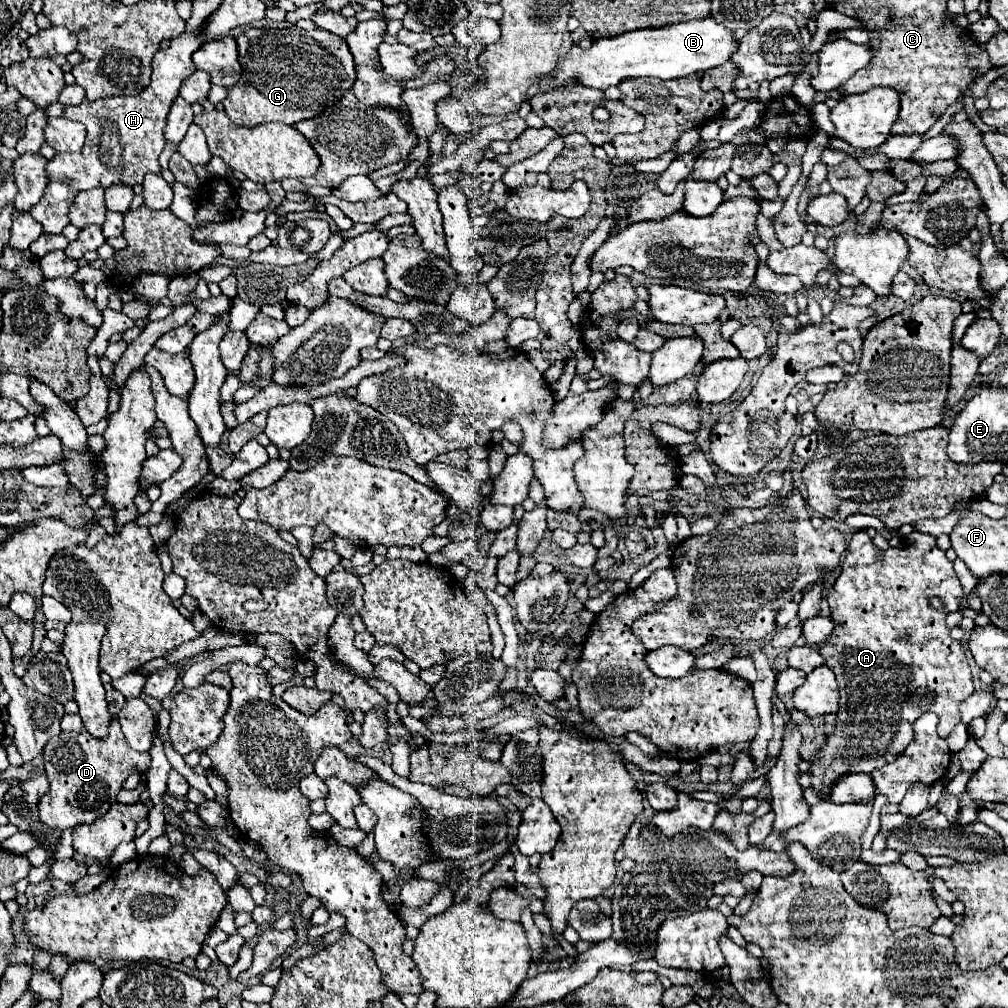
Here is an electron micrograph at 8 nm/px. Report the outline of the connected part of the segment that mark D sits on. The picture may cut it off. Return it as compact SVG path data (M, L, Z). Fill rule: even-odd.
M111 721L107 741L97 741L95 737L89 737L87 731L61 731L53 737L43 749L49 791L39 801L39 821L65 831L67 827L93 823L105 815L115 803L125 779L131 773L147 773L151 765L149 753L129 749L123 739L119 721Z

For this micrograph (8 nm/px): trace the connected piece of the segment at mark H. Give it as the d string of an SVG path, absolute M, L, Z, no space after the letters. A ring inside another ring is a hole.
M185 31L179 37L171 39L169 49L159 49L155 53L151 83L139 95L119 95L97 101L83 99L81 105L65 107L63 117L71 121L81 121L87 129L87 141L83 151L57 153L45 167L49 175L49 185L41 201L29 211L31 217L43 225L43 233L61 235L63 227L69 225L69 207L73 205L79 191L93 187L107 189L111 185L133 187L135 183L143 183L143 177L147 173L161 173L159 153L165 147L165 119L179 93L181 83L195 71L191 55L203 43L205 41L197 41Z

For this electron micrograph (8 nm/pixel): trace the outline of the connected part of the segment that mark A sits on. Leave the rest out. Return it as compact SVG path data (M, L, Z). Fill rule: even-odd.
M859 531L853 535L849 547L847 547L847 555L845 555L845 561L843 561L843 569L837 577L837 581L833 583L833 587L829 589L829 595L827 595L827 603L829 603L829 609L831 609L831 617L833 617L833 623L835 623L835 631L831 633L831 637L821 645L819 653L825 657L825 663L829 665L829 669L835 673L837 677L837 683L839 683L839 691L841 691L841 699L839 699L839 711L837 711L837 725L833 729L833 733L827 735L825 743L821 743L817 747L817 757L811 761L811 767L809 767L809 773L811 773L811 787L815 791L829 791L839 777L843 775L851 775L851 773L865 773L865 775L871 775L873 771L881 769L883 765L895 761L901 753L905 753L907 745L913 741L913 723L927 711L931 713L937 713L939 715L939 725L937 725L937 733L939 737L947 737L953 727L959 723L959 703L969 697L973 693L973 679L971 679L971 667L967 663L967 657L965 657L965 649L959 641L951 639L947 627L945 627L945 617L953 611L959 609L959 597L963 595L963 589L961 589L961 583L955 575L955 569L953 569L953 563L945 557L945 551L937 547L937 539L933 535L925 535L925 533L911 533L907 541L901 543L901 547L889 547L887 551L883 551L883 557L879 559L875 555L875 543L873 539L869 537L867 531ZM931 597L939 597L941 603L943 603L943 613L937 613L937 609L931 607L929 599Z

